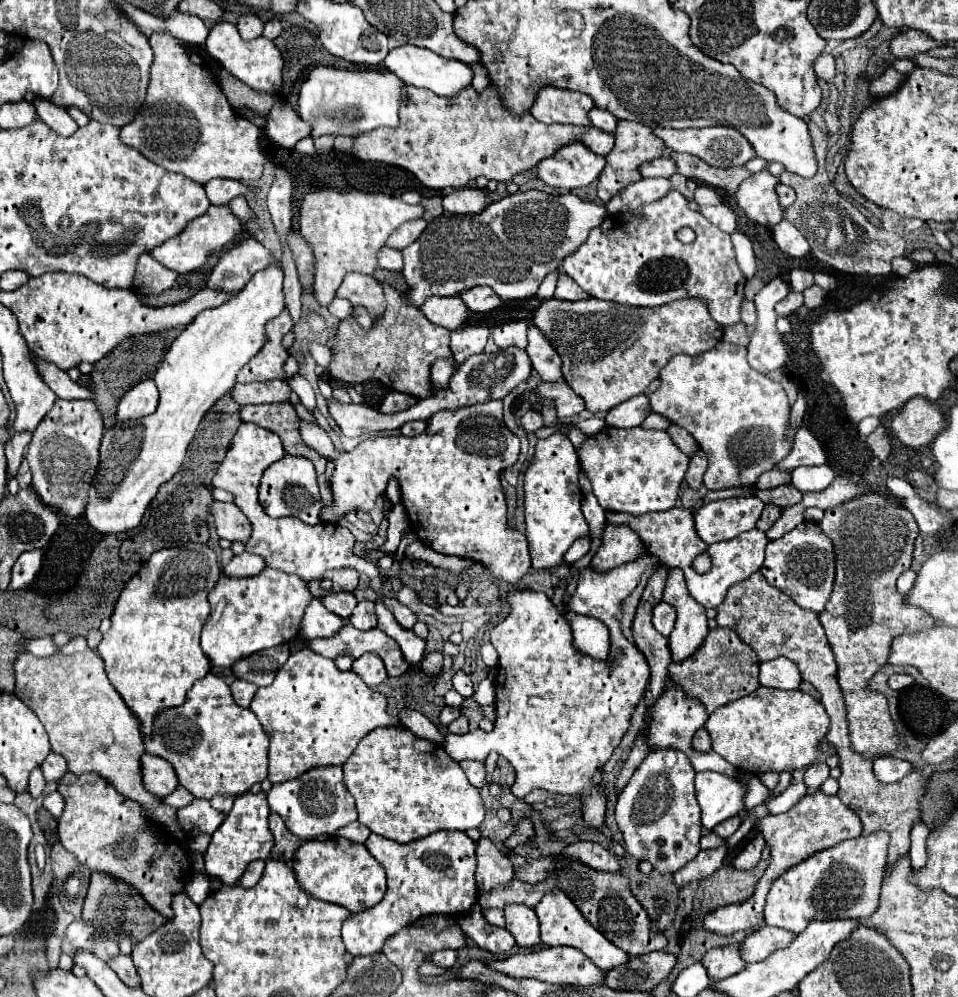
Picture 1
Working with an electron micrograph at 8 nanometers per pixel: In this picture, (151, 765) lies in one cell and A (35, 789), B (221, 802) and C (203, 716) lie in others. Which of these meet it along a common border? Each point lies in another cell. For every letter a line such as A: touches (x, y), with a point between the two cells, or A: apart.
A: apart
B: apart
C: touches (168, 762)

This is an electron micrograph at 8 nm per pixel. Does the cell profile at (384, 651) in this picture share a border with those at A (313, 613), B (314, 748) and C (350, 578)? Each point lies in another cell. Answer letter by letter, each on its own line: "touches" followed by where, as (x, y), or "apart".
A: touches (327, 636)
B: touches (318, 653)
C: apart

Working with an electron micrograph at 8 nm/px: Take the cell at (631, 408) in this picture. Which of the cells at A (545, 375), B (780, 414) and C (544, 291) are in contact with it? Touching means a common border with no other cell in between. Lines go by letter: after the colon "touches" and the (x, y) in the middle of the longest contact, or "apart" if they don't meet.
A: apart
B: touches (649, 403)
C: apart

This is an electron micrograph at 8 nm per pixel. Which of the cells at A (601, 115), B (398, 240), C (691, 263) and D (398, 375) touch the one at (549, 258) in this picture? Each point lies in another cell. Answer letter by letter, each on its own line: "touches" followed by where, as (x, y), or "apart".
A: apart
B: touches (417, 238)
C: touches (583, 242)
D: touches (410, 300)

